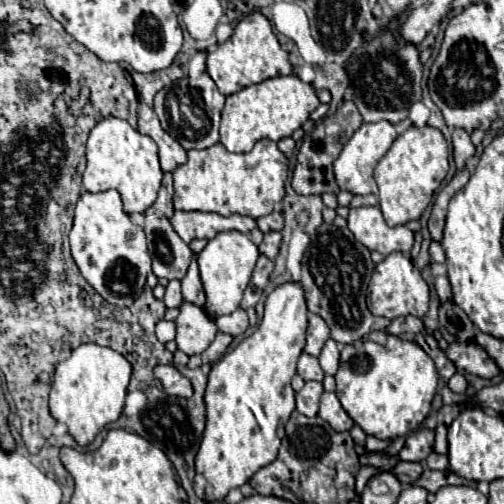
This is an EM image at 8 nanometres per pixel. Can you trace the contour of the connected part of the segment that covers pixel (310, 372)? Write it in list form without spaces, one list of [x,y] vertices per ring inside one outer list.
[[[302,354],[300,360],[298,360],[298,374],[304,378],[304,380],[316,380],[316,382],[322,382],[324,378],[324,372],[318,364],[318,358],[310,356],[310,354]]]

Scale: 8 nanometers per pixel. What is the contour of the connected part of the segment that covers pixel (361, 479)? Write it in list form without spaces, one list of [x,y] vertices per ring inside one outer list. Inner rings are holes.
[[[361,466],[357,476],[356,476],[356,482],[355,482],[355,491],[357,494],[361,494],[368,483],[368,481],[375,475],[381,473],[382,471],[379,469],[376,469],[372,466]]]

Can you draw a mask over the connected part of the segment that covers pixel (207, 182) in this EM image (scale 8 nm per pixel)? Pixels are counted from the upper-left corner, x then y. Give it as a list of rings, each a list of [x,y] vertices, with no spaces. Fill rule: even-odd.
[[[272,140],[256,142],[252,152],[248,154],[228,152],[220,142],[204,150],[190,150],[186,164],[174,170],[174,210],[184,210],[184,212],[200,210],[200,212],[214,212],[220,216],[230,216],[238,212],[250,218],[268,216],[274,210],[274,204],[278,204],[284,198],[286,176],[288,176],[288,160]]]

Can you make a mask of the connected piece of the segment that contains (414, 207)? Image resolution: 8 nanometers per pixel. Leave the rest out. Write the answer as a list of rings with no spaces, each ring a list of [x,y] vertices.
[[[432,126],[404,130],[374,168],[374,178],[380,188],[380,210],[388,226],[400,226],[418,220],[432,202],[436,188],[448,174],[448,144],[440,130]]]

